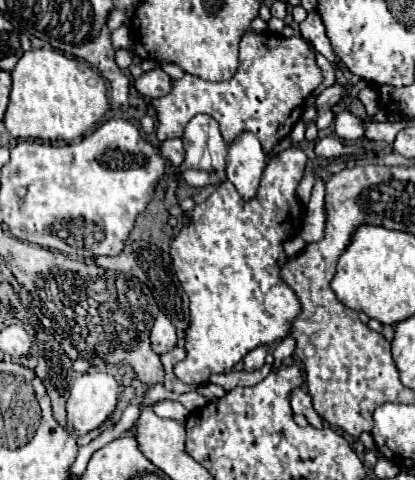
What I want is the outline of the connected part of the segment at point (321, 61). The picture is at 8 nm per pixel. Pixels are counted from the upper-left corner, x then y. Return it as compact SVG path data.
M320 53L316 55L316 63L322 67L322 73L324 73L324 81L322 81L322 85L314 91L314 95L318 95L318 93L322 93L326 87L330 87L330 85L334 85L336 83L336 71L334 71L334 65L326 59L326 57L322 57Z

